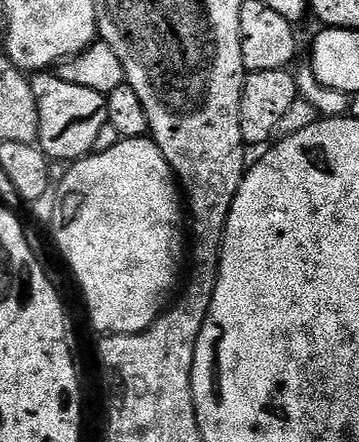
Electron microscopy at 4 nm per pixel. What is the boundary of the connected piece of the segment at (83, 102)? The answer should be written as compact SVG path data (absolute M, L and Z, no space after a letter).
M51 71L37 72L31 77L32 102L36 109L36 139L38 147L48 155L49 161L75 162L89 155L98 142L98 133L108 124L108 101L105 93L95 92L86 86L66 82L59 74Z

